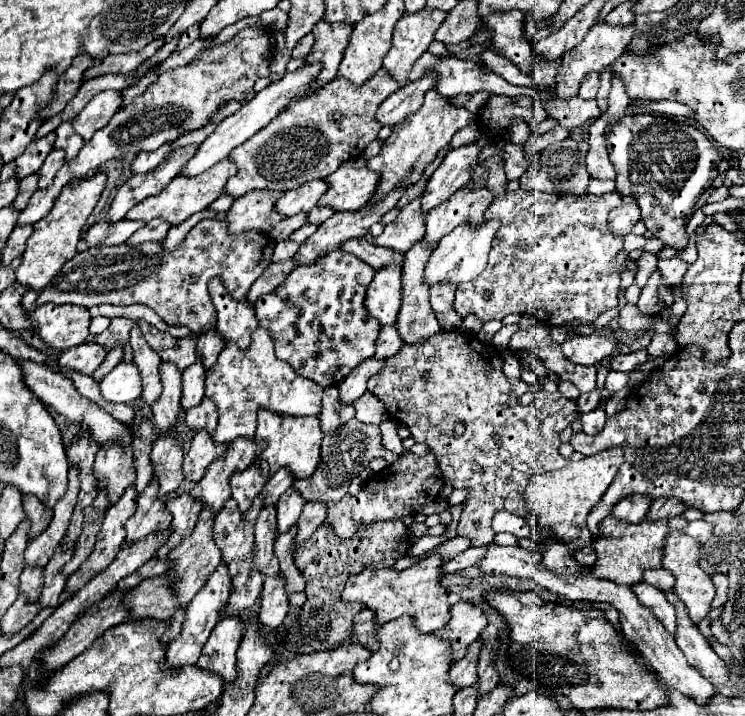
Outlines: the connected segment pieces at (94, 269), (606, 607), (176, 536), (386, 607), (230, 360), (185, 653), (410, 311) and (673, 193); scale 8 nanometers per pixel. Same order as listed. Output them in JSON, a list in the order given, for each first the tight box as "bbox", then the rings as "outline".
[{"bbox":[22,219,274,333],"outline":[[[202,219],[190,229],[186,239],[170,253],[160,249],[158,241],[142,245],[120,245],[88,249],[66,261],[52,277],[52,281],[40,291],[26,291],[22,297],[24,313],[34,313],[44,303],[54,305],[132,305],[142,303],[156,311],[156,315],[168,325],[184,325],[192,333],[206,333],[216,325],[216,309],[208,295],[208,283],[214,277],[222,279],[222,285],[234,299],[244,299],[250,285],[272,263],[274,241],[266,233],[244,233],[244,237],[228,237],[224,221]]]},{"bbox":[593,603,621,632],"outline":[[[594,603],[593,607],[601,609],[604,612],[607,620],[621,632],[619,613],[612,605],[608,603]]]},{"bbox":[154,493,200,561],"outline":[[[182,493],[176,499],[166,501],[166,511],[172,513],[174,519],[170,523],[170,529],[168,529],[170,535],[166,543],[160,545],[158,551],[154,553],[154,559],[160,559],[160,561],[170,553],[170,549],[174,549],[182,539],[186,539],[188,533],[192,533],[200,515],[200,505],[196,505],[192,497],[188,497],[188,493]]]},{"bbox":[342,555,450,633],"outline":[[[432,555],[418,565],[412,565],[404,571],[394,571],[394,569],[366,569],[358,575],[350,575],[346,581],[346,587],[342,591],[342,601],[358,601],[366,609],[374,611],[374,623],[382,625],[388,623],[400,615],[408,615],[414,619],[414,625],[422,633],[432,633],[446,625],[450,617],[450,605],[446,599],[444,587],[438,585],[438,579],[442,577],[440,573],[442,559],[438,555]]]},{"bbox":[206,327,324,445],"outline":[[[258,327],[252,335],[252,345],[246,351],[236,349],[236,345],[226,345],[218,355],[218,361],[206,371],[206,397],[214,401],[218,411],[218,427],[212,439],[226,445],[238,437],[252,439],[260,407],[284,417],[316,417],[322,411],[322,395],[324,389],[320,385],[300,377],[292,365],[274,355],[270,333]]]},{"bbox":[164,561,230,669],"outline":[[[222,561],[218,565],[218,569],[214,571],[214,577],[208,581],[208,585],[192,599],[192,605],[188,605],[188,613],[186,613],[186,621],[184,621],[184,629],[180,633],[180,639],[176,639],[174,643],[170,643],[166,647],[164,669],[180,669],[186,665],[194,665],[198,661],[208,635],[212,633],[212,629],[218,623],[220,605],[224,605],[224,601],[228,601],[228,593],[230,593],[230,581],[228,581],[228,571],[224,571],[224,561]]]},{"bbox":[396,241,442,345],"outline":[[[416,241],[412,245],[412,249],[404,255],[406,263],[402,269],[402,305],[400,305],[398,321],[396,321],[396,329],[398,329],[398,335],[404,341],[404,345],[424,343],[430,337],[442,333],[442,327],[440,327],[438,319],[434,317],[434,311],[428,303],[428,285],[420,285],[420,277],[424,273],[424,261],[428,261],[428,253],[432,253],[432,249],[424,249],[424,245],[420,245],[420,241]]]},{"bbox":[608,113,722,249],"outline":[[[632,113],[620,125],[608,129],[608,155],[614,157],[614,169],[618,173],[616,191],[636,197],[646,229],[664,245],[684,249],[686,213],[696,205],[700,185],[710,185],[718,175],[716,165],[722,155],[714,143],[686,121],[678,123],[670,117]]]}]

